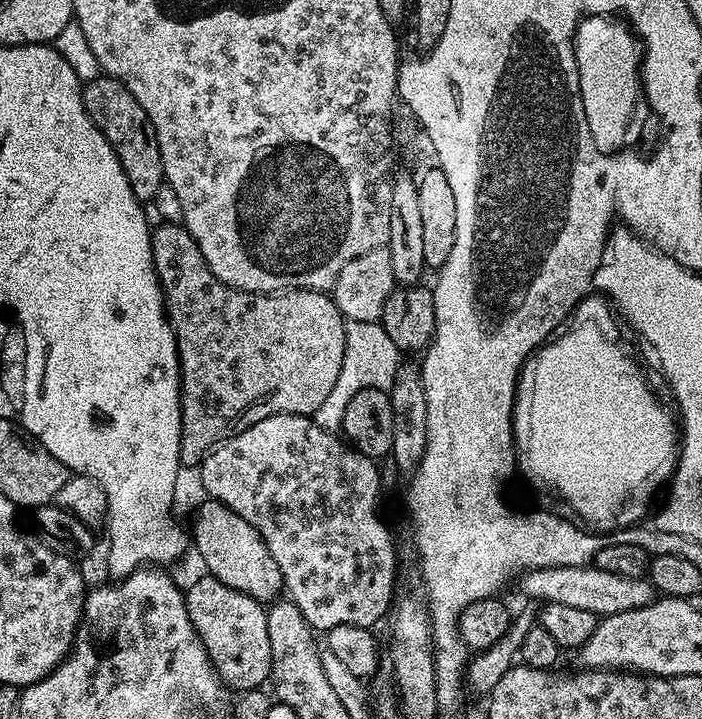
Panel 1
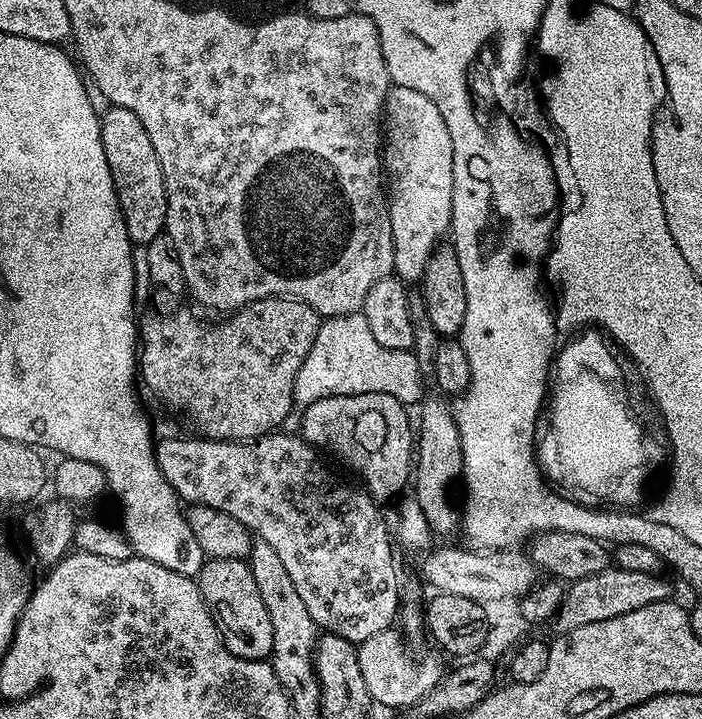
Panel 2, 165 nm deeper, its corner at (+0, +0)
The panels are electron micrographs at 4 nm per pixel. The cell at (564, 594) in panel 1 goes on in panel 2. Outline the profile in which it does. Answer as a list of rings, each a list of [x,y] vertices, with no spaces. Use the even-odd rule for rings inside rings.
[[[433,547],[423,553],[420,572],[437,593],[458,594],[481,602],[494,598],[517,599],[537,587],[538,569],[531,555],[524,550],[467,550]]]

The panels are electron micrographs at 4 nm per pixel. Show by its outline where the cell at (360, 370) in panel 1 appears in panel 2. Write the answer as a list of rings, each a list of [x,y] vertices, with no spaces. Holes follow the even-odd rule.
[[[363,311],[351,312],[321,319],[314,346],[310,346],[310,354],[306,354],[298,370],[295,403],[306,409],[327,396],[390,394],[390,398],[398,398],[400,404],[416,406],[425,395],[424,382],[426,376],[420,372],[412,350],[390,350],[382,346],[382,342],[374,338]]]

